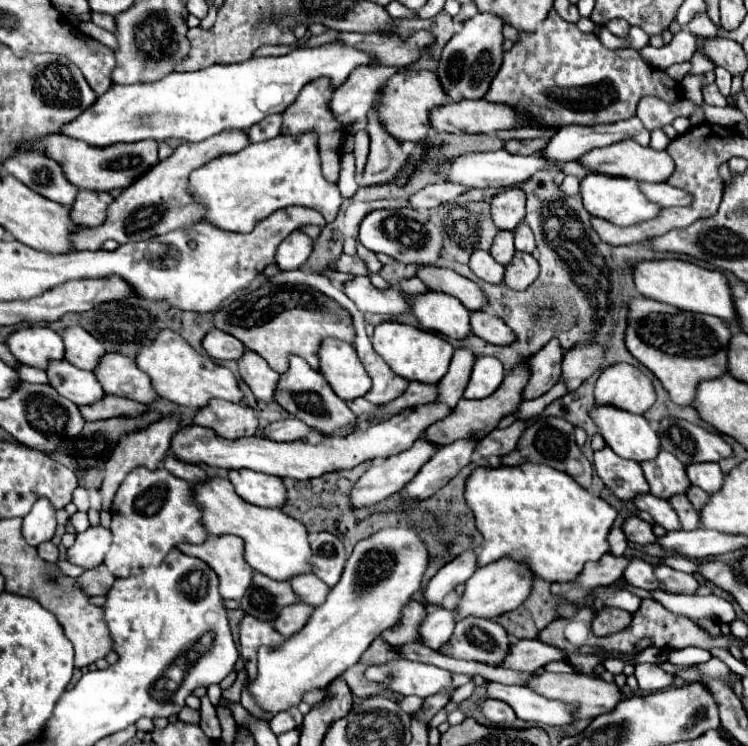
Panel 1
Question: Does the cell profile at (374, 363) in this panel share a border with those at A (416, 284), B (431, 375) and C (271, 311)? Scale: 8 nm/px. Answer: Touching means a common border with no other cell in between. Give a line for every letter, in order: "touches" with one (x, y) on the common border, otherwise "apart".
A: apart
B: touches (387, 363)
C: touches (354, 330)

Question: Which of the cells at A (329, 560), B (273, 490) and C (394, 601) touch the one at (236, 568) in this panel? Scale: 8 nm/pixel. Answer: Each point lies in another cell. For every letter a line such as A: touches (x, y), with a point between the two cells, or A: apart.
A: apart
B: apart
C: apart

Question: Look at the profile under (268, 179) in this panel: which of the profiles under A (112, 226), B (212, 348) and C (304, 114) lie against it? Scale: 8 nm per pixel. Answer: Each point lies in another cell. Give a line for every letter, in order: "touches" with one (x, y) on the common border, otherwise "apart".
A: touches (199, 168)
B: apart
C: touches (318, 150)

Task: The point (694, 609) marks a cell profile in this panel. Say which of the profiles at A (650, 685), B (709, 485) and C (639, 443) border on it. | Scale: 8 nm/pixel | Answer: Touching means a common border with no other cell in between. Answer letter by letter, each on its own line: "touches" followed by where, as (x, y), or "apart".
A: apart
B: apart
C: apart

